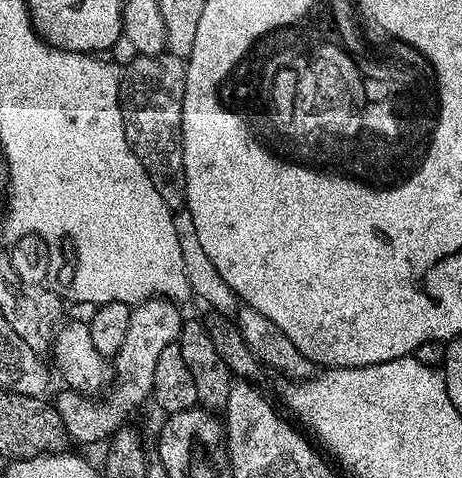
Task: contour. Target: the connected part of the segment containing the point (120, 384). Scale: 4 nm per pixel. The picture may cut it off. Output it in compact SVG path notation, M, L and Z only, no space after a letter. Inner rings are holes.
M162 297L149 298L146 302L132 306L130 326L126 328L126 338L122 340L120 353L114 358L114 382L116 391L109 402L95 406L91 397L71 388L64 388L60 399L55 399L56 411L62 416L69 439L76 442L96 442L99 438L107 439L117 429L118 421L127 406L136 406L143 398L147 399L154 384L154 367L158 364L158 355L180 337L182 317L181 307L177 303ZM116 362L116 366L115 366Z

